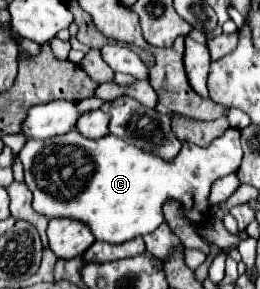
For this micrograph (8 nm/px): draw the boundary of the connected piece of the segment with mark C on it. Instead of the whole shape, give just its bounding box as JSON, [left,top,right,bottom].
[19,128,243,244]

